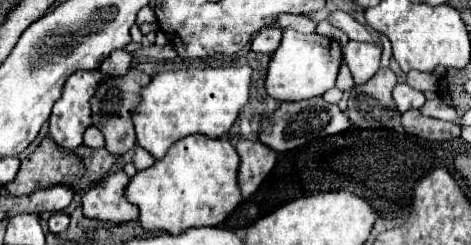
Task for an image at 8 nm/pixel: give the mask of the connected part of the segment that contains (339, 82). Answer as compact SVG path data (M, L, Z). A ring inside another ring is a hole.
M343 60L339 69L339 77L336 79L335 87L339 87L341 91L347 91L347 89L351 89L353 85L355 85L355 81L353 81L351 72Z

